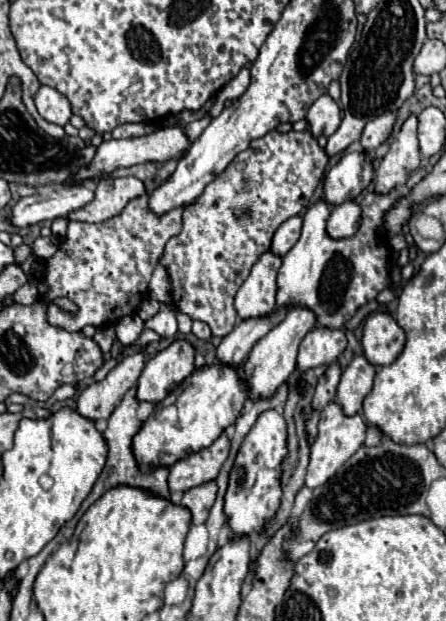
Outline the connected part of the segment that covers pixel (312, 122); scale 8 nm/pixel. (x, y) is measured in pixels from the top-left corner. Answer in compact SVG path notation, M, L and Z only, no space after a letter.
M321 95L309 109L307 113L309 121L309 131L319 137L319 135L333 135L341 123L341 109L335 103L331 95Z

